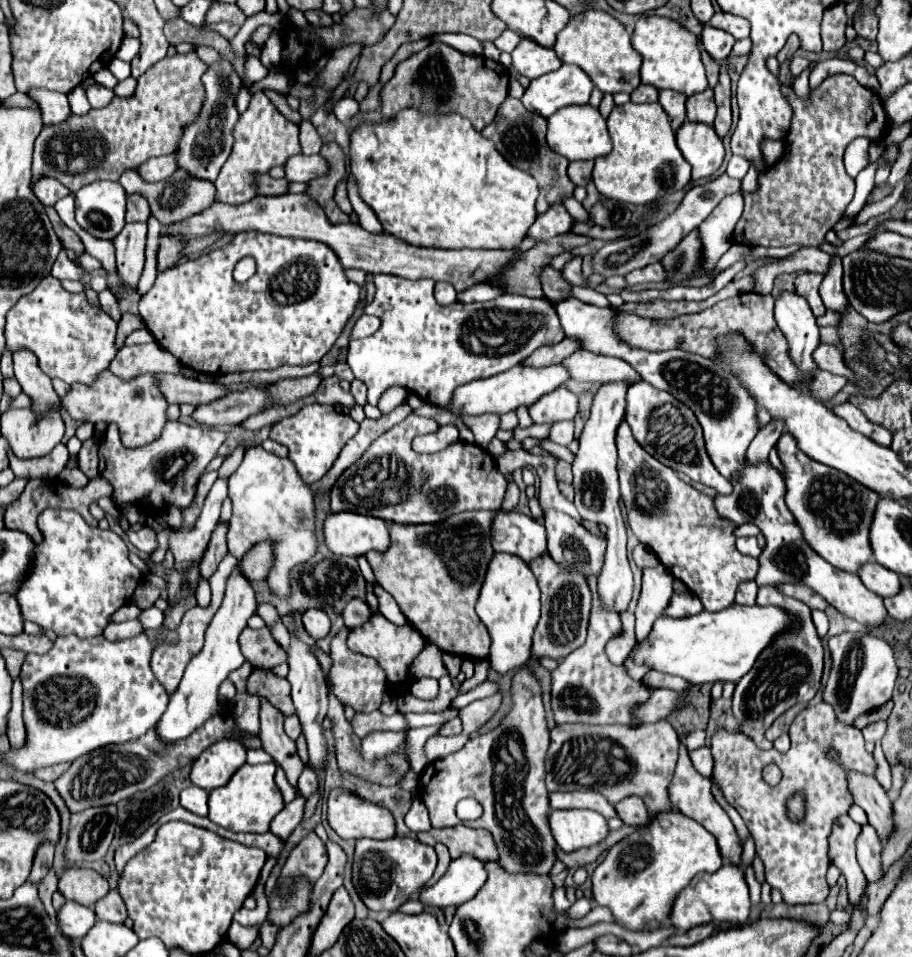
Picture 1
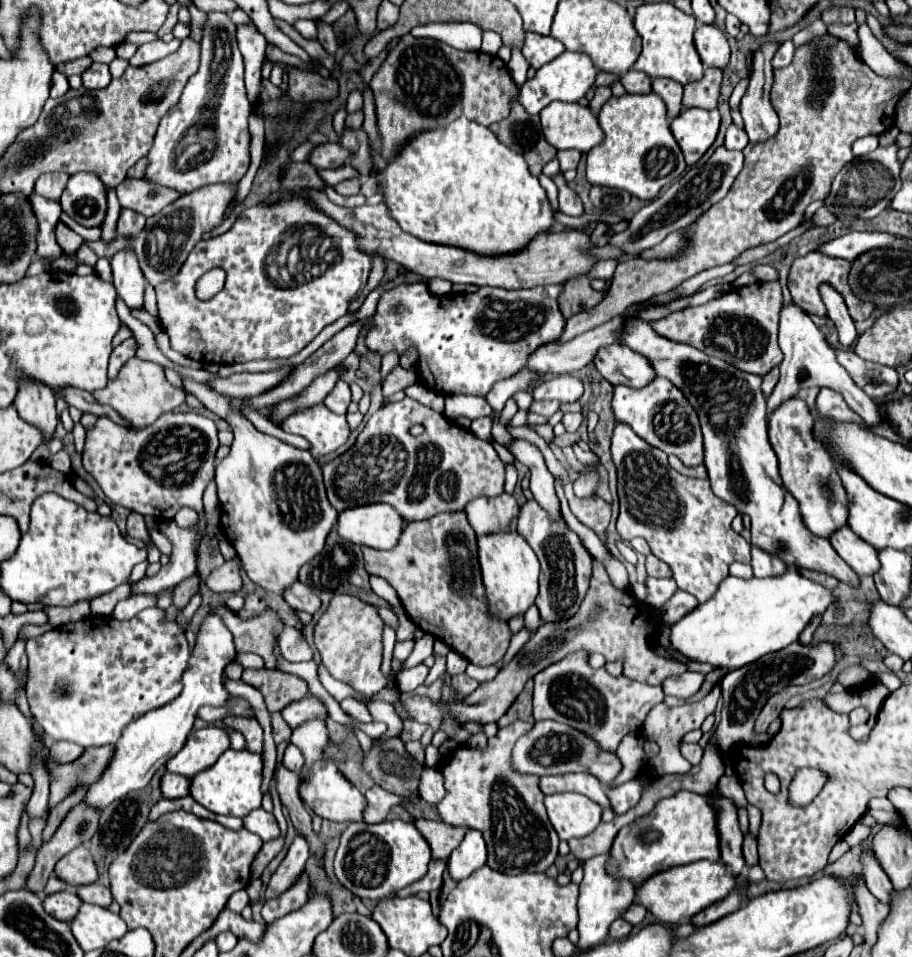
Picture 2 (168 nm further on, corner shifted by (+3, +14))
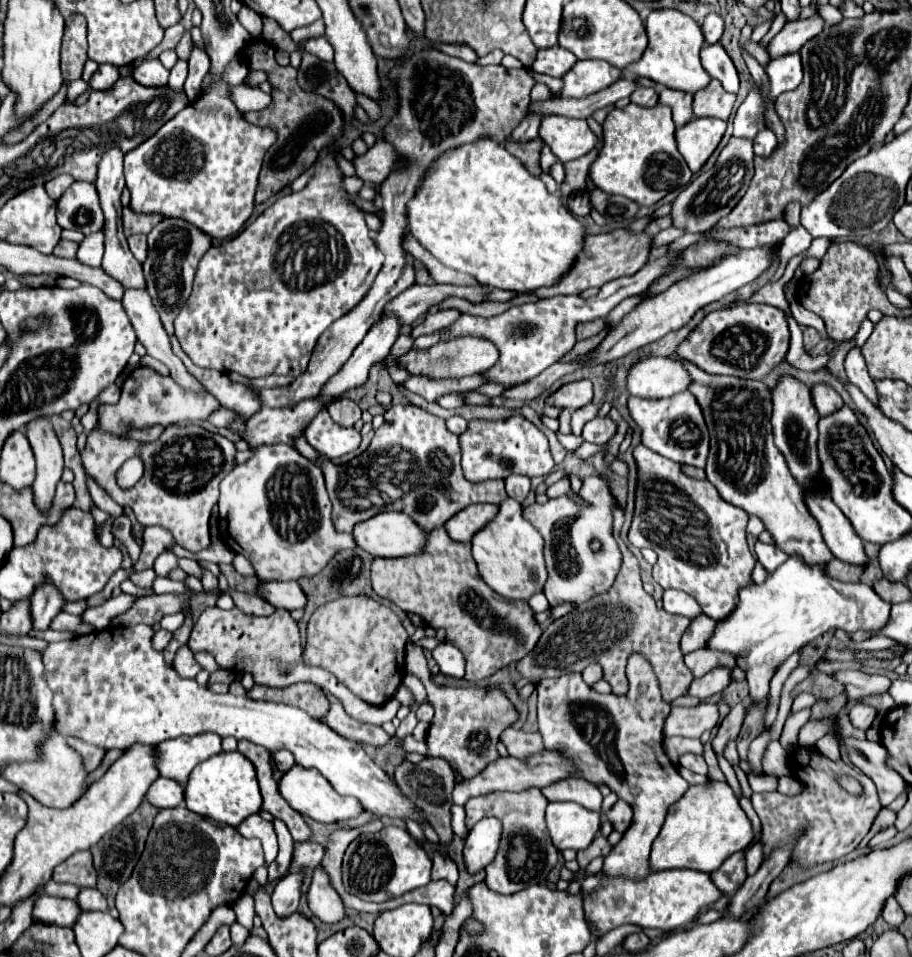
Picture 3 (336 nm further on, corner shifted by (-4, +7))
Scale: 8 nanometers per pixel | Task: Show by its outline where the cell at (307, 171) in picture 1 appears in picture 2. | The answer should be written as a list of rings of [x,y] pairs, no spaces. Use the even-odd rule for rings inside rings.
[[[323,143],[317,145],[307,159],[315,169],[337,169],[349,161],[349,151],[339,143]]]

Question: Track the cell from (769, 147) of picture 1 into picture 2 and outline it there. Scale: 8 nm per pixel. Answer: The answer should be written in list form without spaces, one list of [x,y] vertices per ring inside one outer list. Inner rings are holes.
[[[775,43],[763,45],[753,57],[753,73],[745,97],[741,99],[741,117],[751,143],[767,141],[779,129],[777,111],[773,111],[769,91],[773,83],[771,59],[777,51]]]

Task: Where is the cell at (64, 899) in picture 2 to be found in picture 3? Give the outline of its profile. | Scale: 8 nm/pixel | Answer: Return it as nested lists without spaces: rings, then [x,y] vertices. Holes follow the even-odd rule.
[[[40,894],[34,900],[32,918],[40,920],[44,924],[56,924],[56,926],[72,926],[76,922],[76,916],[80,914],[80,908],[76,900],[66,898],[52,898],[48,894]]]

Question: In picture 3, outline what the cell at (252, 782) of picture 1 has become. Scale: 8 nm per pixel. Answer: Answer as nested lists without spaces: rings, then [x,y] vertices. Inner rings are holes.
[[[220,752],[210,760],[204,760],[204,764],[196,766],[184,788],[184,800],[192,812],[208,816],[216,822],[230,824],[234,828],[248,816],[258,814],[262,806],[256,770],[252,762],[246,760],[246,756],[240,752]]]

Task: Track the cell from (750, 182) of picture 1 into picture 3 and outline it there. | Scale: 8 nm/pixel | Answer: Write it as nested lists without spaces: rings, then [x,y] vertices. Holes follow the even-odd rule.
[[[781,11],[779,15],[774,19],[774,21],[771,24],[770,30],[768,33],[762,38],[761,44],[764,46],[767,46],[772,38],[780,32],[780,30],[784,27],[785,25],[785,16],[784,13]]]

